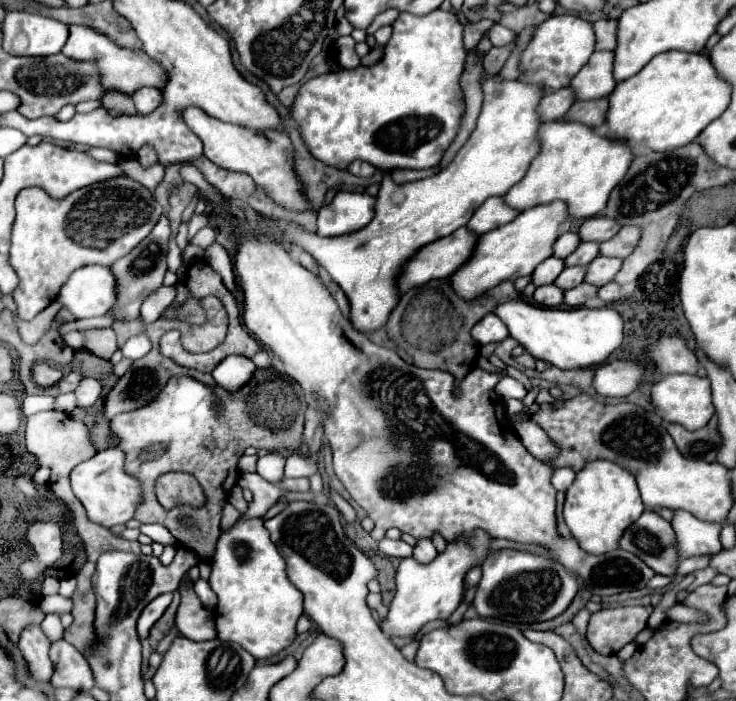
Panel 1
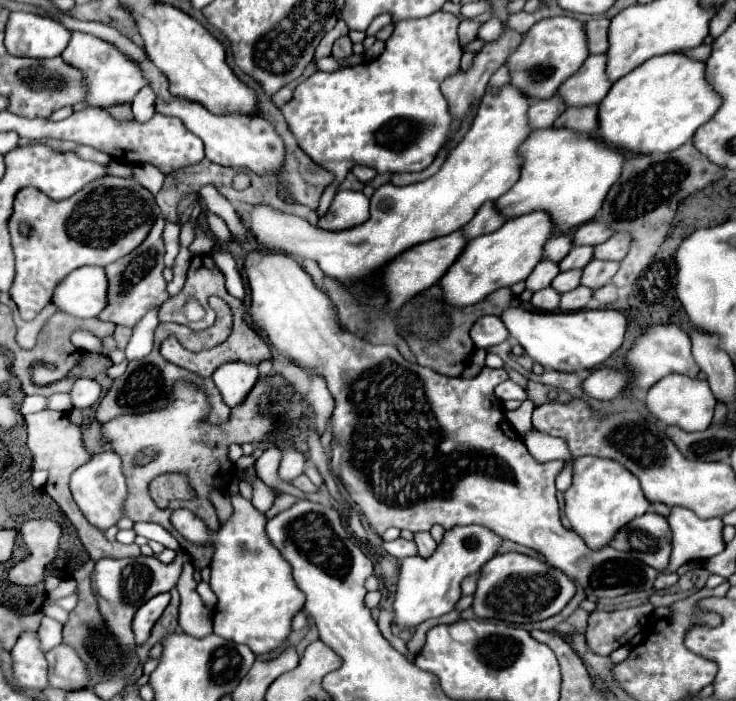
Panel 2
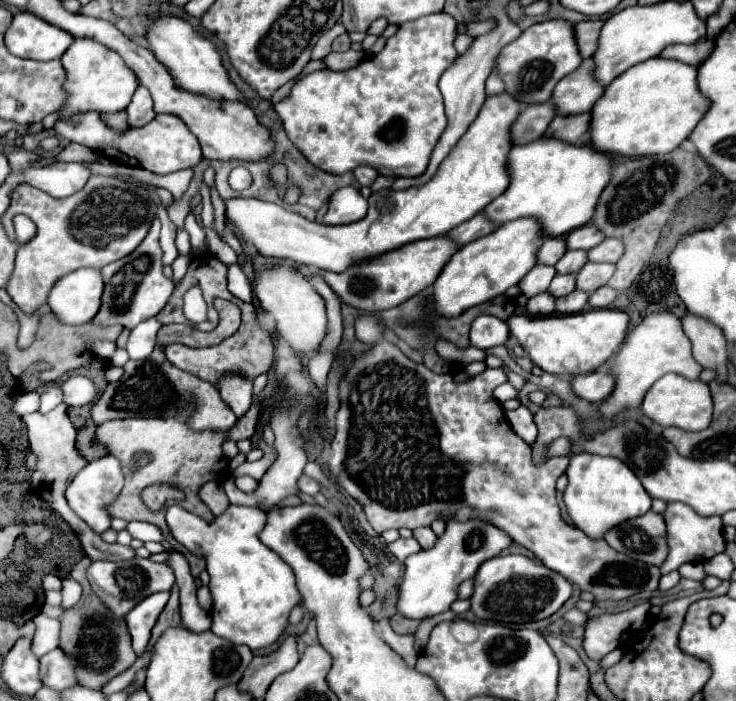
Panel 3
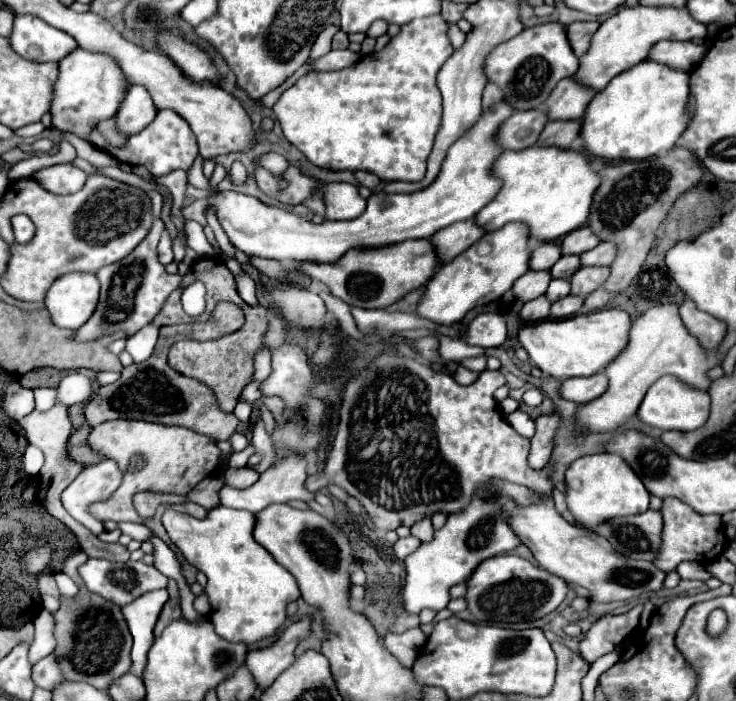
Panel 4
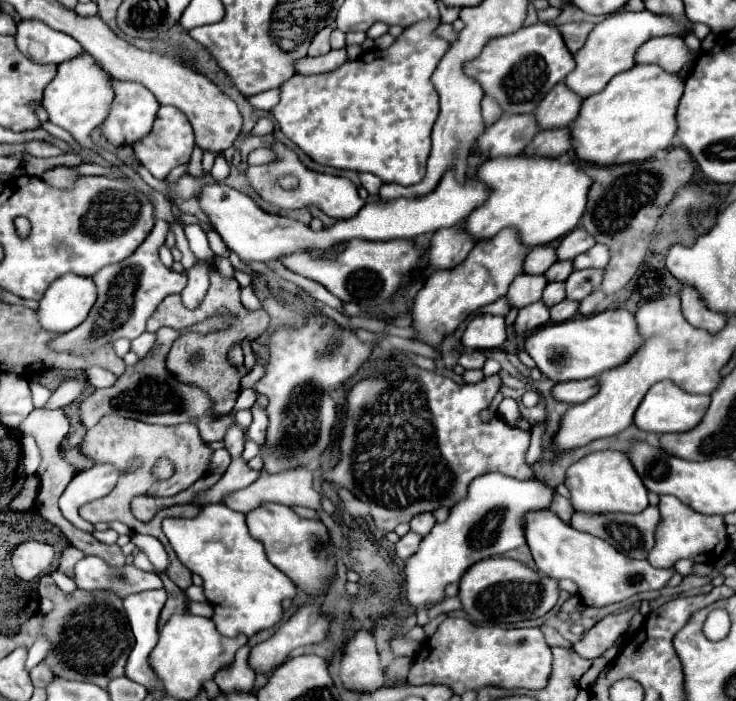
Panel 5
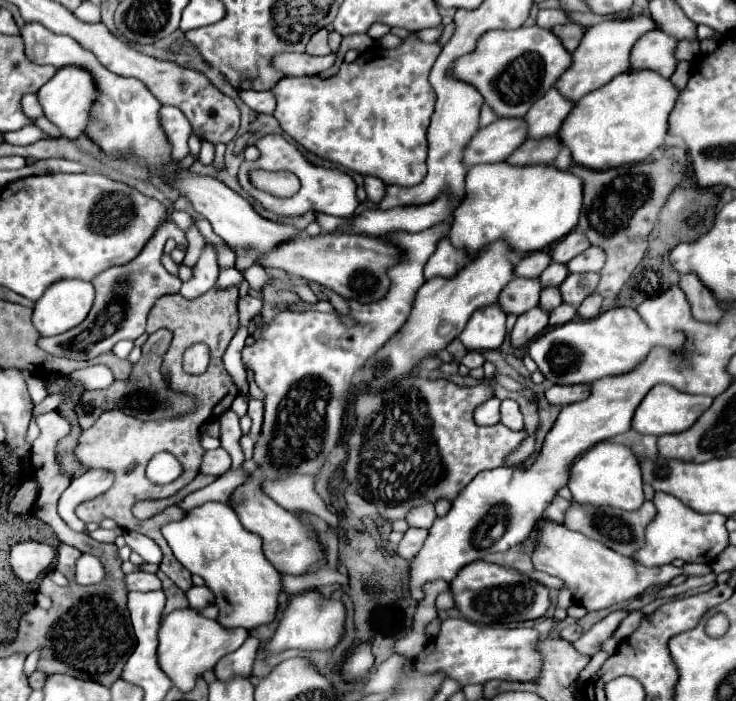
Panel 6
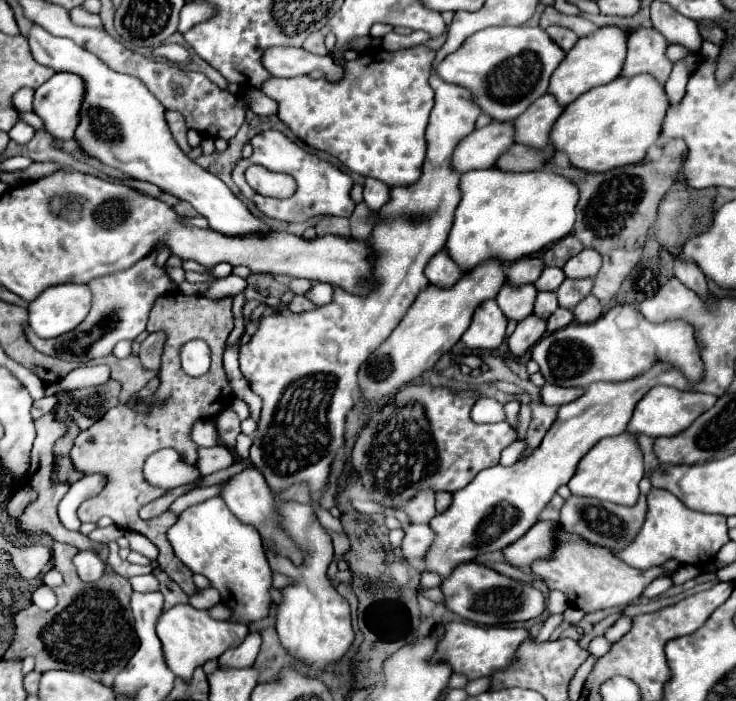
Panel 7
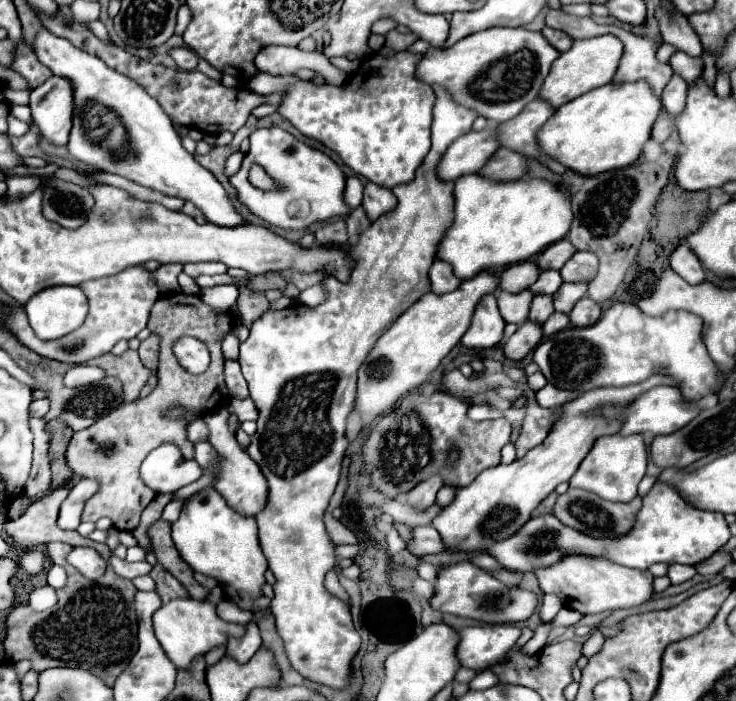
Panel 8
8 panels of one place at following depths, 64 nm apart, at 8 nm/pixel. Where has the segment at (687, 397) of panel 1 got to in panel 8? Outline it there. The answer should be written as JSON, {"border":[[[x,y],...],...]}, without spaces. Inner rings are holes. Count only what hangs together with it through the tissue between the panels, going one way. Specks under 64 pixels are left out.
{"border":[[[654,386],[650,392],[644,392],[640,398],[636,398],[628,408],[626,408],[626,420],[622,424],[620,434],[672,434],[680,428],[684,428],[690,420],[694,420],[702,410],[714,408],[716,406],[716,394],[702,396],[700,400],[686,400],[682,392],[676,386]]]}

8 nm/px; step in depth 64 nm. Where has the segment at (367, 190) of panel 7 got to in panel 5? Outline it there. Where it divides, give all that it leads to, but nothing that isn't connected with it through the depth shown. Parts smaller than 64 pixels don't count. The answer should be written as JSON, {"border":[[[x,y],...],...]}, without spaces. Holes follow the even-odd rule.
{"border":[[[360,174],[360,184],[368,190],[370,196],[378,196],[382,180],[378,176],[374,176],[374,174]]]}

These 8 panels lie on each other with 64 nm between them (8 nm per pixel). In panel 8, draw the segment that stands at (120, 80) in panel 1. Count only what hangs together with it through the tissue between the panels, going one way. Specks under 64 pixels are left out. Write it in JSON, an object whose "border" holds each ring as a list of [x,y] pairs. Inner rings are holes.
{"border":[[[52,76],[48,82],[32,90],[30,110],[34,124],[42,136],[56,146],[68,144],[74,110],[74,86],[62,76]]]}

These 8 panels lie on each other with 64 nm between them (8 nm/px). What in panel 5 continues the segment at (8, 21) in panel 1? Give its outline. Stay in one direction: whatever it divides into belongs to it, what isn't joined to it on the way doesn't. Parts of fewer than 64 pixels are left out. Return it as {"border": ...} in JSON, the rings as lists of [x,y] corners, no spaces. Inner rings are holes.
{"border":[[[20,20],[16,28],[16,46],[32,62],[60,64],[84,52],[72,36],[52,30],[40,20]]]}

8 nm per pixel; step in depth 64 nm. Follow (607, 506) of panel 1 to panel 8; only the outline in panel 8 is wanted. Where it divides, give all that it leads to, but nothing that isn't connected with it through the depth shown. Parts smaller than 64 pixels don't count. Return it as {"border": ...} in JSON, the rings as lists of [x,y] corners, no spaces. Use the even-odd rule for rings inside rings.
{"border":[[[640,434],[632,436],[602,436],[594,442],[588,456],[582,460],[576,474],[570,478],[572,488],[584,488],[610,502],[630,502],[636,496],[636,488],[646,474],[646,446]]]}

